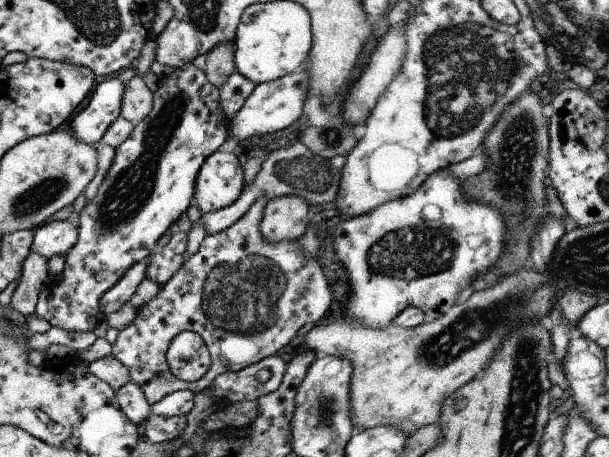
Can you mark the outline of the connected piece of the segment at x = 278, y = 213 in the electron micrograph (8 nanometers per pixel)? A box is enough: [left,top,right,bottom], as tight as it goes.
[262,195,313,243]

